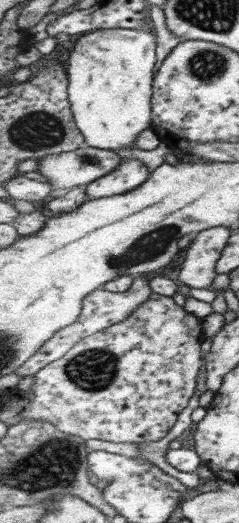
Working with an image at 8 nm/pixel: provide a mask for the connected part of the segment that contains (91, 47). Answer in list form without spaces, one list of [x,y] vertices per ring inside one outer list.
[[[154,26],[148,28],[148,32],[126,28],[96,30],[76,41],[68,59],[68,92],[76,125],[85,137],[86,146],[110,151],[137,148],[142,132],[153,127],[153,84],[158,69],[158,42],[158,30]]]

